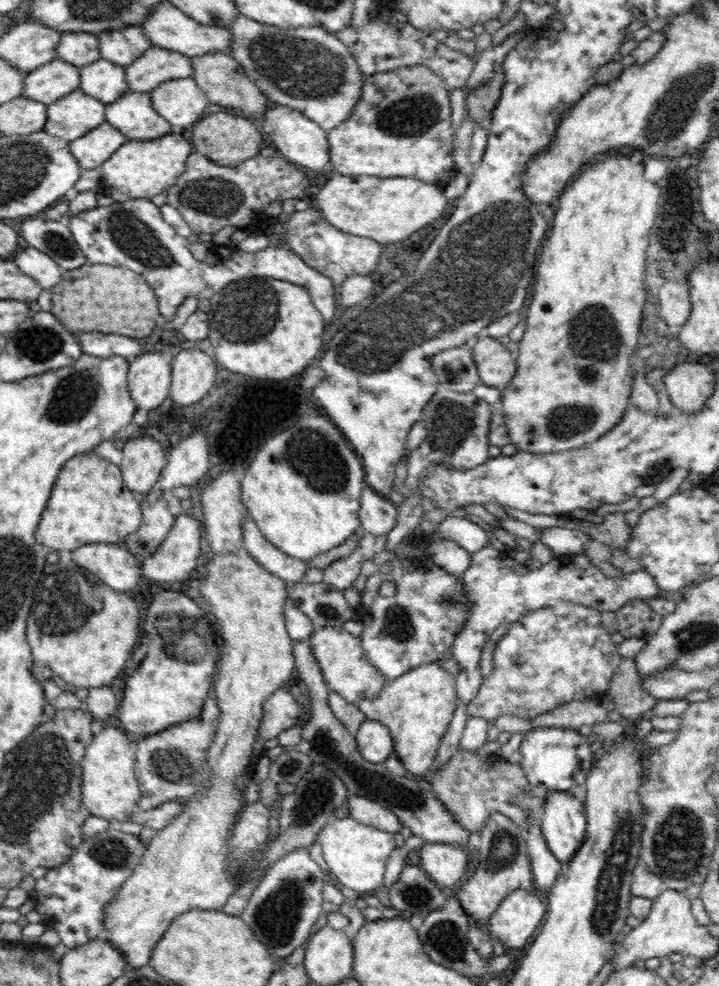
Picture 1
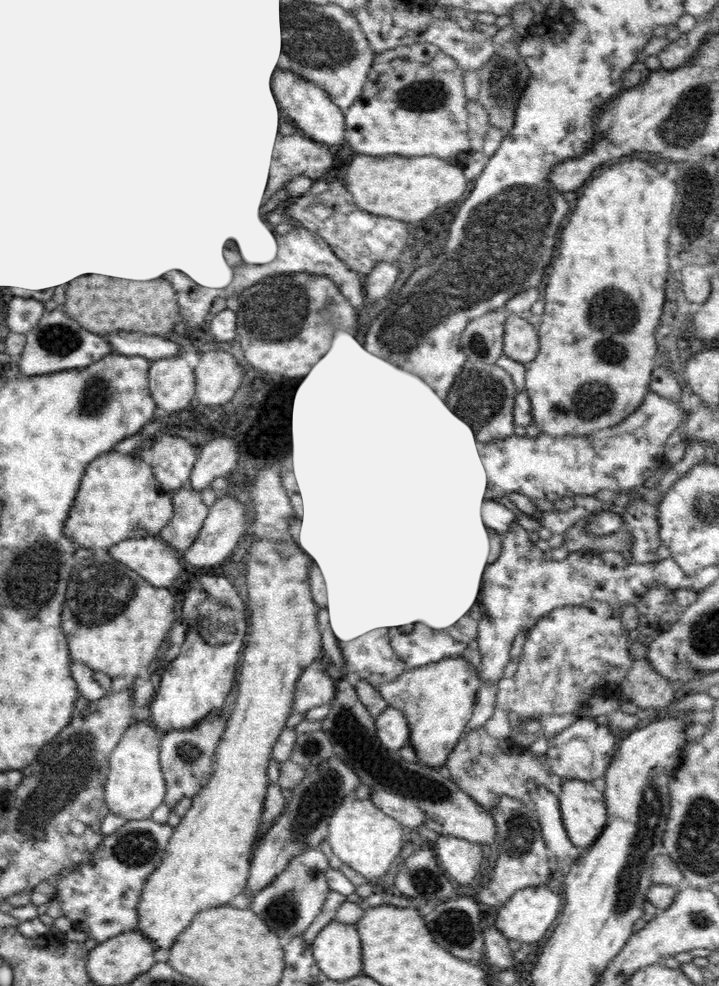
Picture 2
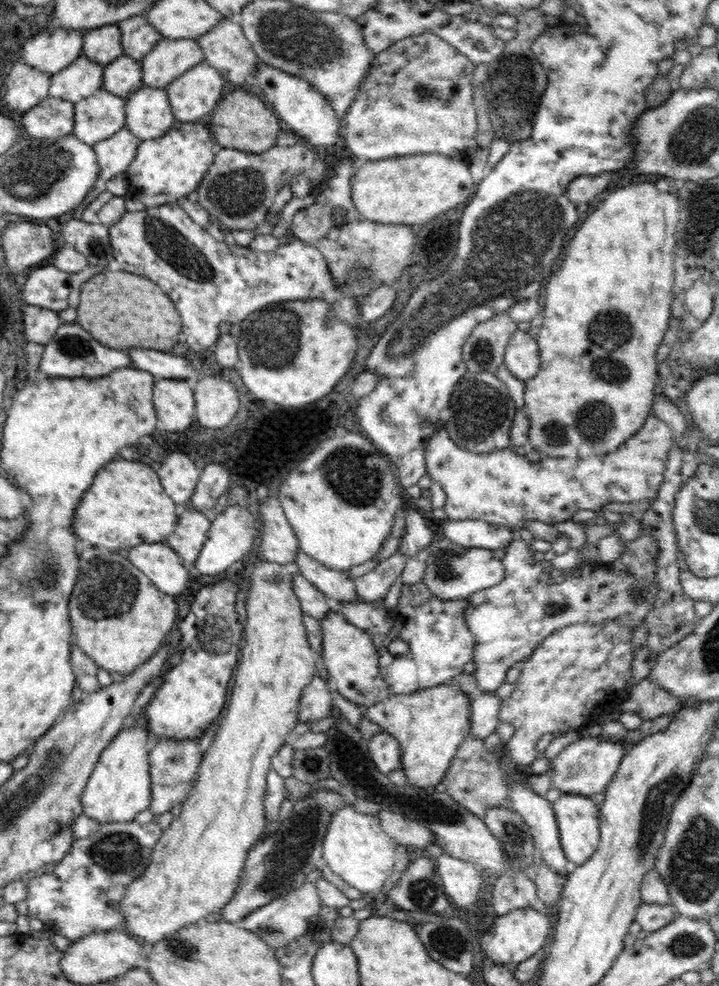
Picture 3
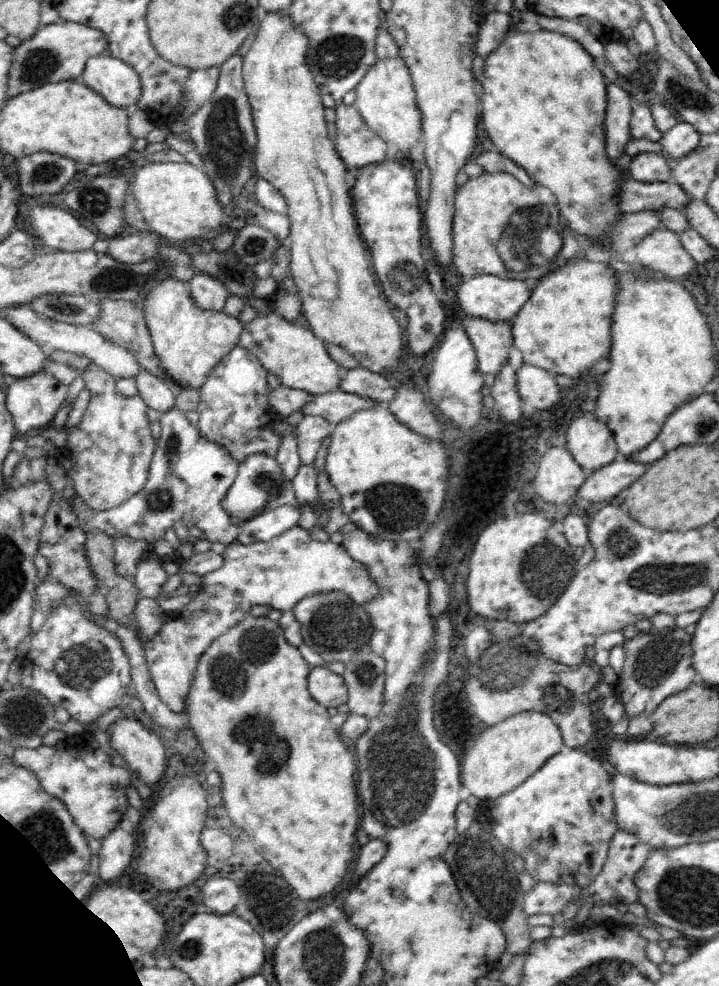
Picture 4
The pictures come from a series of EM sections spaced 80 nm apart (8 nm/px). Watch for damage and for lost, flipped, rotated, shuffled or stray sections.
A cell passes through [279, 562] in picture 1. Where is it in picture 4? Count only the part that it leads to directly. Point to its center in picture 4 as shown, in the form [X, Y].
[337, 406]

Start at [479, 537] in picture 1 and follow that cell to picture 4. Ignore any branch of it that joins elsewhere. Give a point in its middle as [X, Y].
[269, 524]

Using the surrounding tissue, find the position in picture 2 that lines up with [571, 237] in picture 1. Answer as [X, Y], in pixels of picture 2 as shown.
[591, 222]

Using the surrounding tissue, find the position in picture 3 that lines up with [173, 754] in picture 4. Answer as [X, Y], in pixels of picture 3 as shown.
[684, 396]

